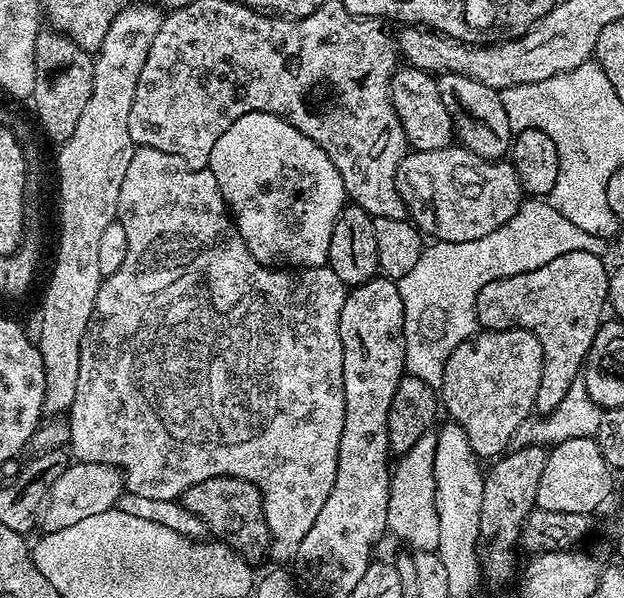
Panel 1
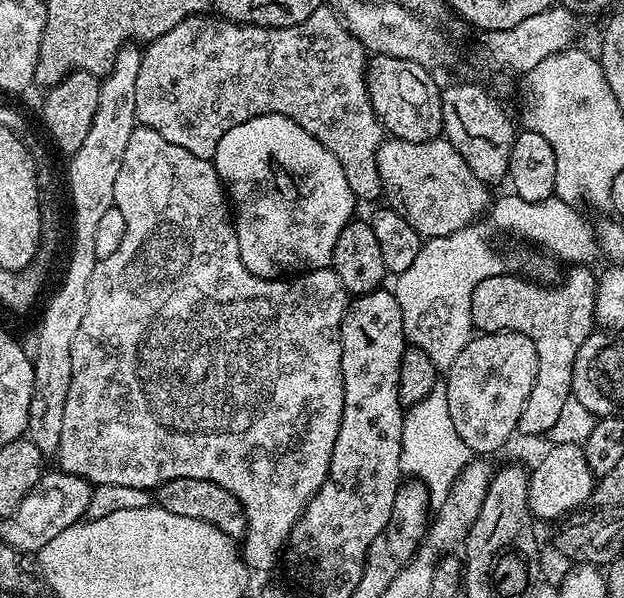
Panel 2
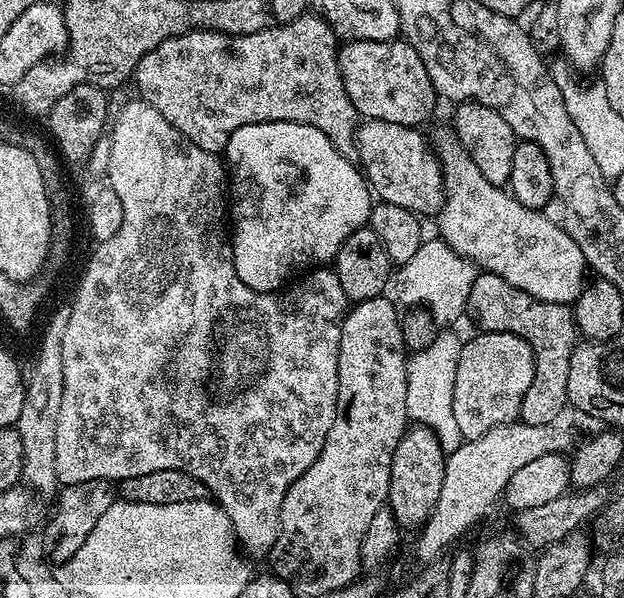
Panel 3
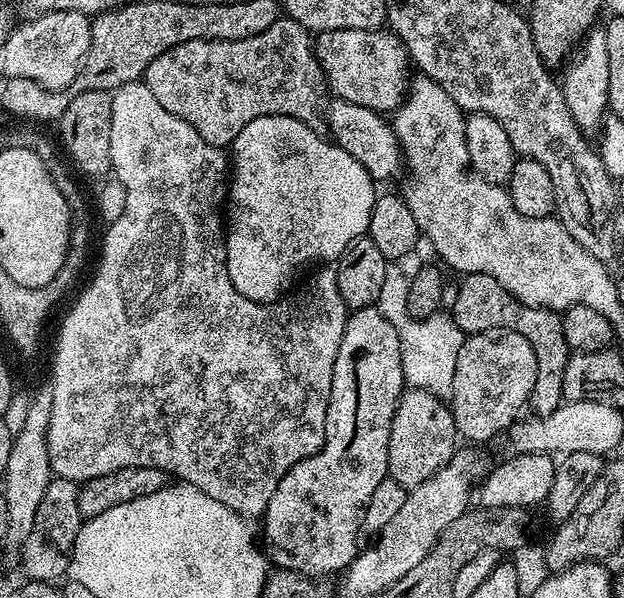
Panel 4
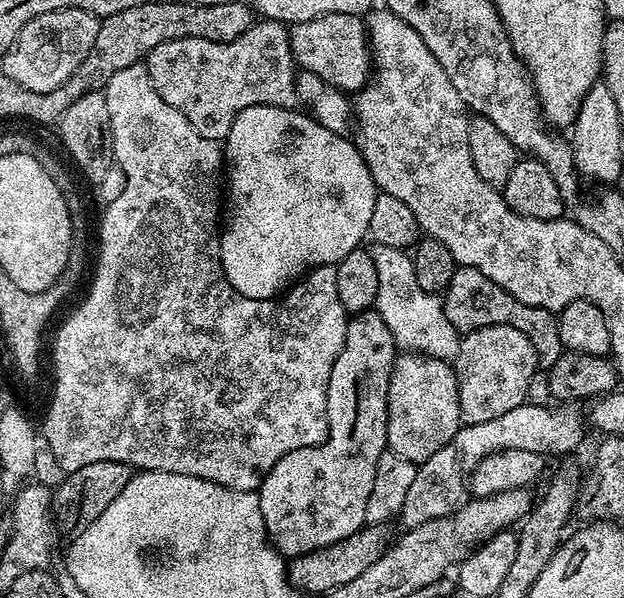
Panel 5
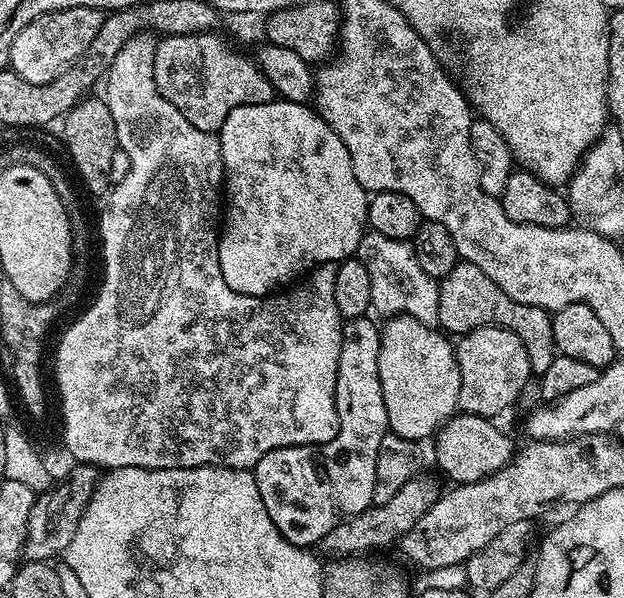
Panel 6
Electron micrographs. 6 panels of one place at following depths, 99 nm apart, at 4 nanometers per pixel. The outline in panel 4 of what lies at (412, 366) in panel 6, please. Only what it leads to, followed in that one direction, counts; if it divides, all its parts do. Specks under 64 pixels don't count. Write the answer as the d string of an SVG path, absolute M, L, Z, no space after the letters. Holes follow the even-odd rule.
M408 388L400 395L398 406L390 426L390 446L388 447L388 474L390 479L398 482L406 490L418 487L426 478L430 478L442 466L450 462L452 455L458 451L458 433L454 426L452 409L441 397L430 394L421 388Z

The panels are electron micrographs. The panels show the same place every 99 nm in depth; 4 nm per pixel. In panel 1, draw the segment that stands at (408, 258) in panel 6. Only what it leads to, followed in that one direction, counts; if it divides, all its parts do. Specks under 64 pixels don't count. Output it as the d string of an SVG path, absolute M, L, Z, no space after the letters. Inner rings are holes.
M435 435L418 438L410 450L395 461L391 469L388 499L388 532L401 540L412 552L435 552L438 546L438 514L436 513L436 479L434 478Z

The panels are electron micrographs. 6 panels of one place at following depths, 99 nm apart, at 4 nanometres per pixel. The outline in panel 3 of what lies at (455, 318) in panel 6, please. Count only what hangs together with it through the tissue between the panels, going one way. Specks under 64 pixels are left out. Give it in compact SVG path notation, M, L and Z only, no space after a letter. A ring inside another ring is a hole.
M481 271L474 278L474 286L470 286L470 298L466 309L467 315L472 315L475 326L481 332L509 332L522 338L530 346L536 363L536 377L530 382L530 390L526 390L526 398L522 398L522 410L519 423L530 426L546 426L556 424L564 408L569 407L566 381L570 378L570 354L574 354L578 343L576 320L572 316L572 308L566 304L542 302L522 290L518 286L510 286L506 278L498 278L498 274Z

